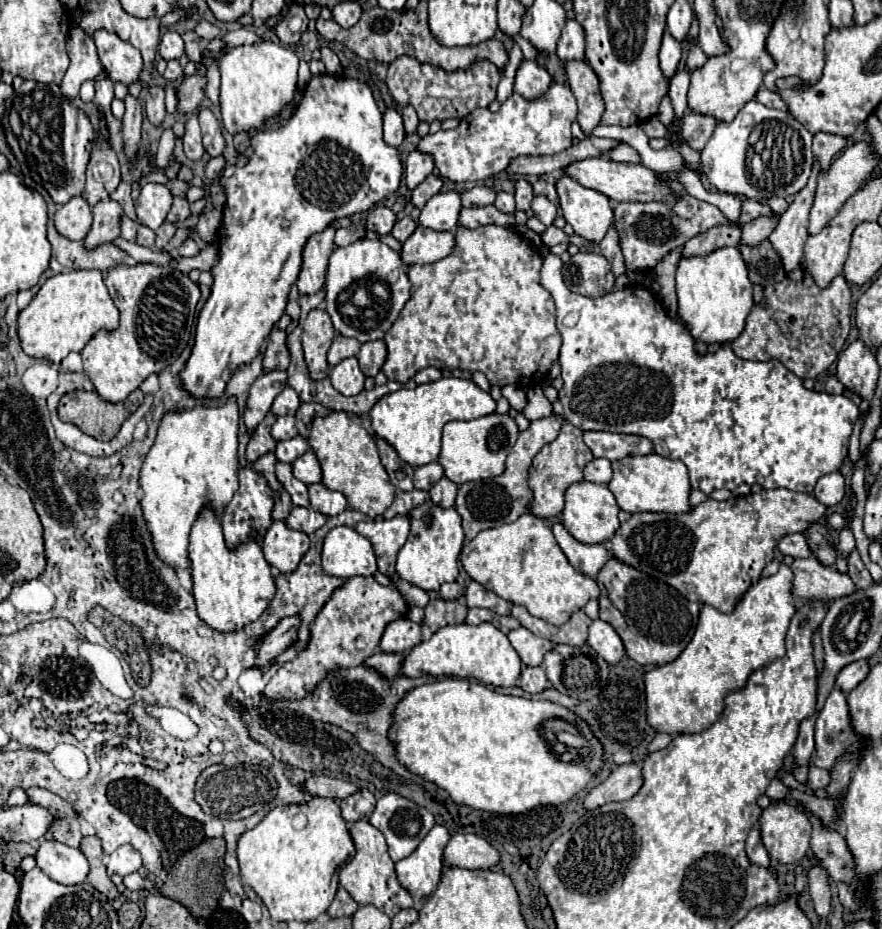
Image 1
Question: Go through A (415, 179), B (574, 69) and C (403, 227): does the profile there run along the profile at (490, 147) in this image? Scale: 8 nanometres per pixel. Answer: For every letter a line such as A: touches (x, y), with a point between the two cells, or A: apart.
A: touches (427, 153)
B: touches (575, 99)
C: apart

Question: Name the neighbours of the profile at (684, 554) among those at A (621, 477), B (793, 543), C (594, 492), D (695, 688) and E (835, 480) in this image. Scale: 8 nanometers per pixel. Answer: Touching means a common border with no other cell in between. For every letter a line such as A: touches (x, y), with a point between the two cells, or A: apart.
A: touches (663, 512)
B: touches (789, 533)
C: touches (614, 533)
D: touches (736, 604)
E: touches (818, 500)

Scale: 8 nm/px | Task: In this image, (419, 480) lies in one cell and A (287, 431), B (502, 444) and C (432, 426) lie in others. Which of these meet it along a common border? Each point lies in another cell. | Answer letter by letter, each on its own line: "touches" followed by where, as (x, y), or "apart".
A: apart
B: touches (442, 467)
C: touches (426, 463)

